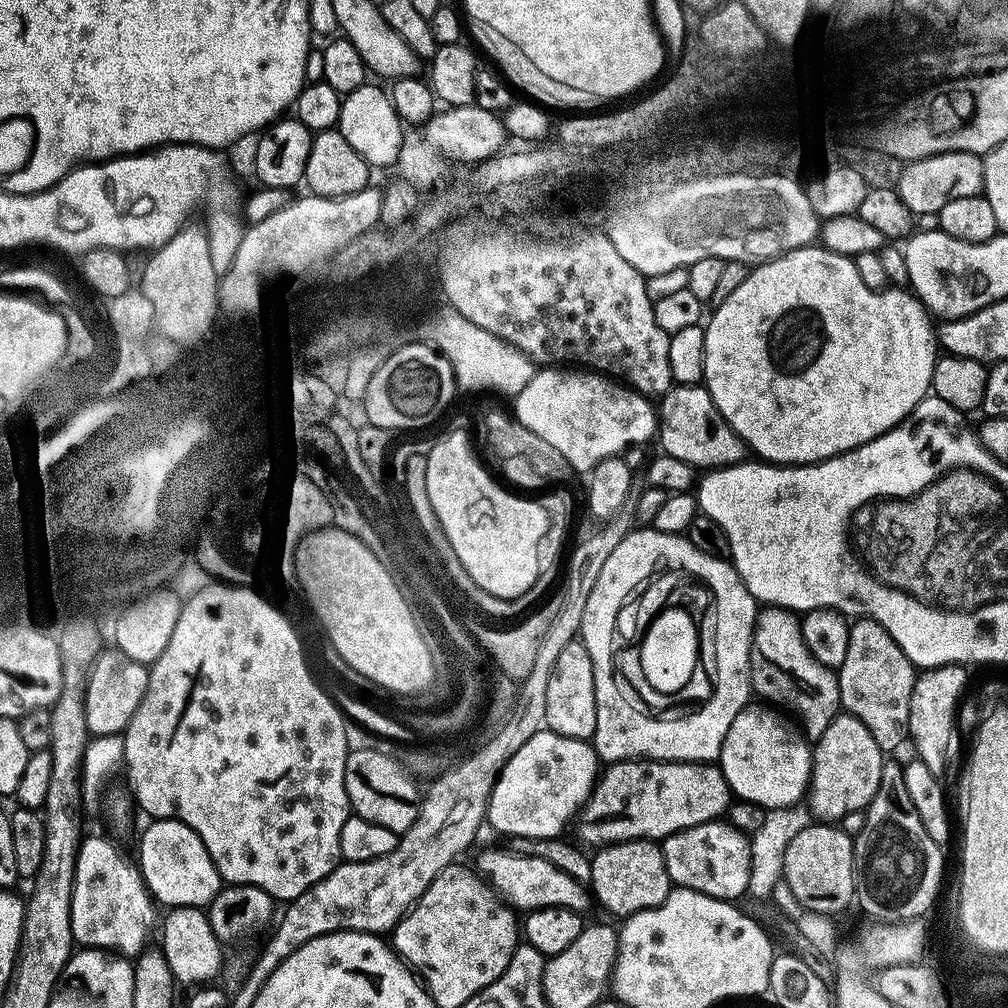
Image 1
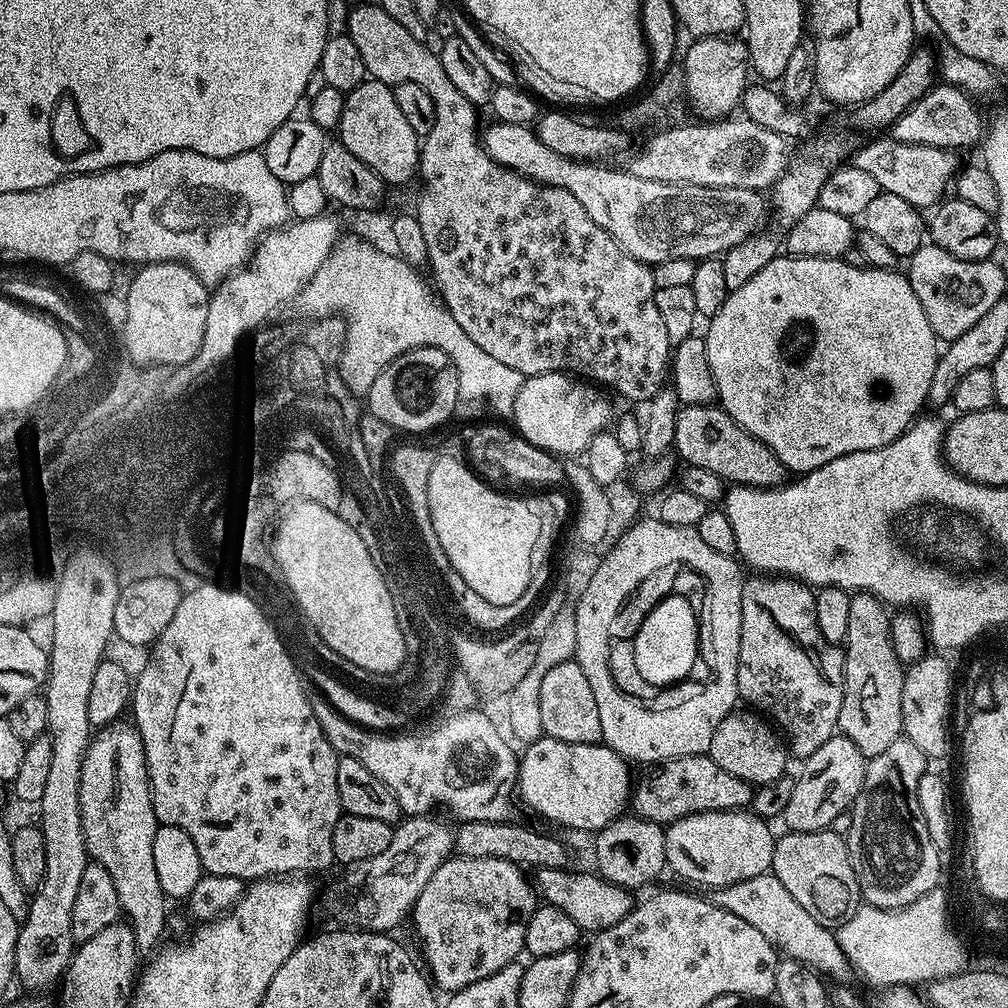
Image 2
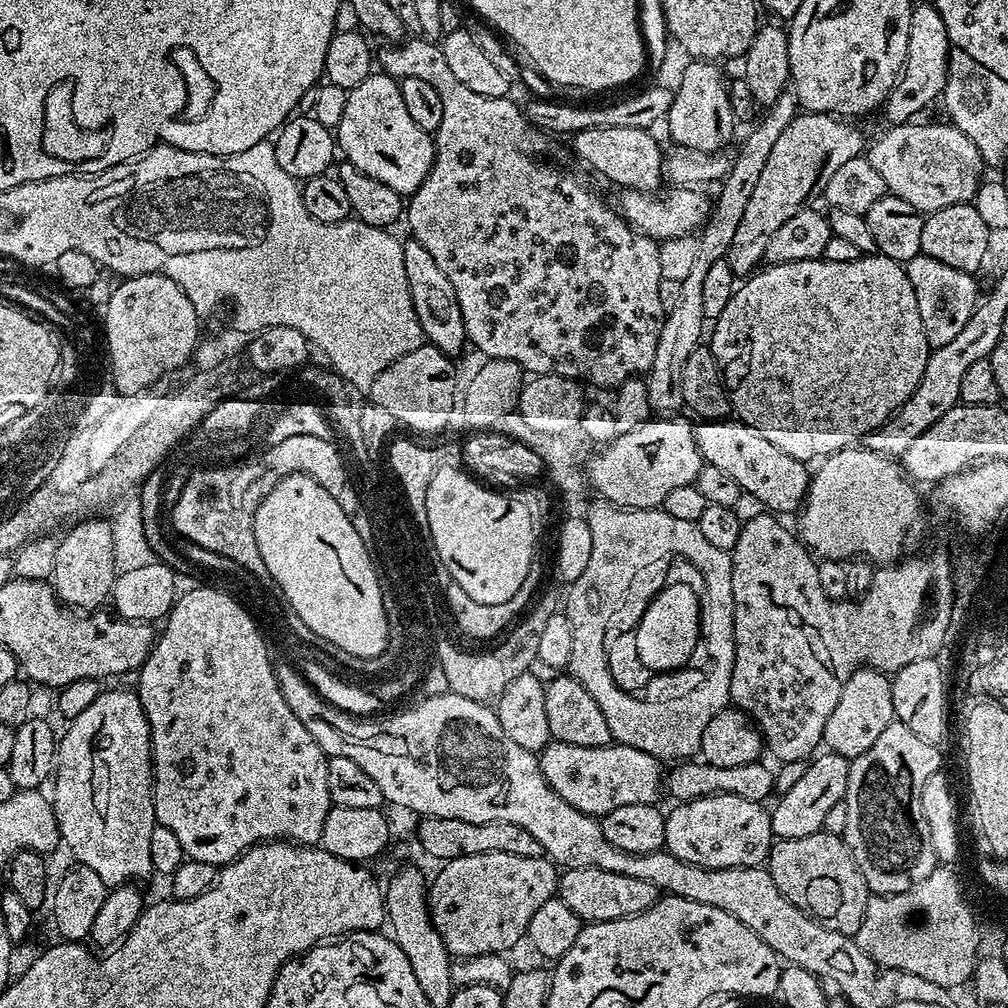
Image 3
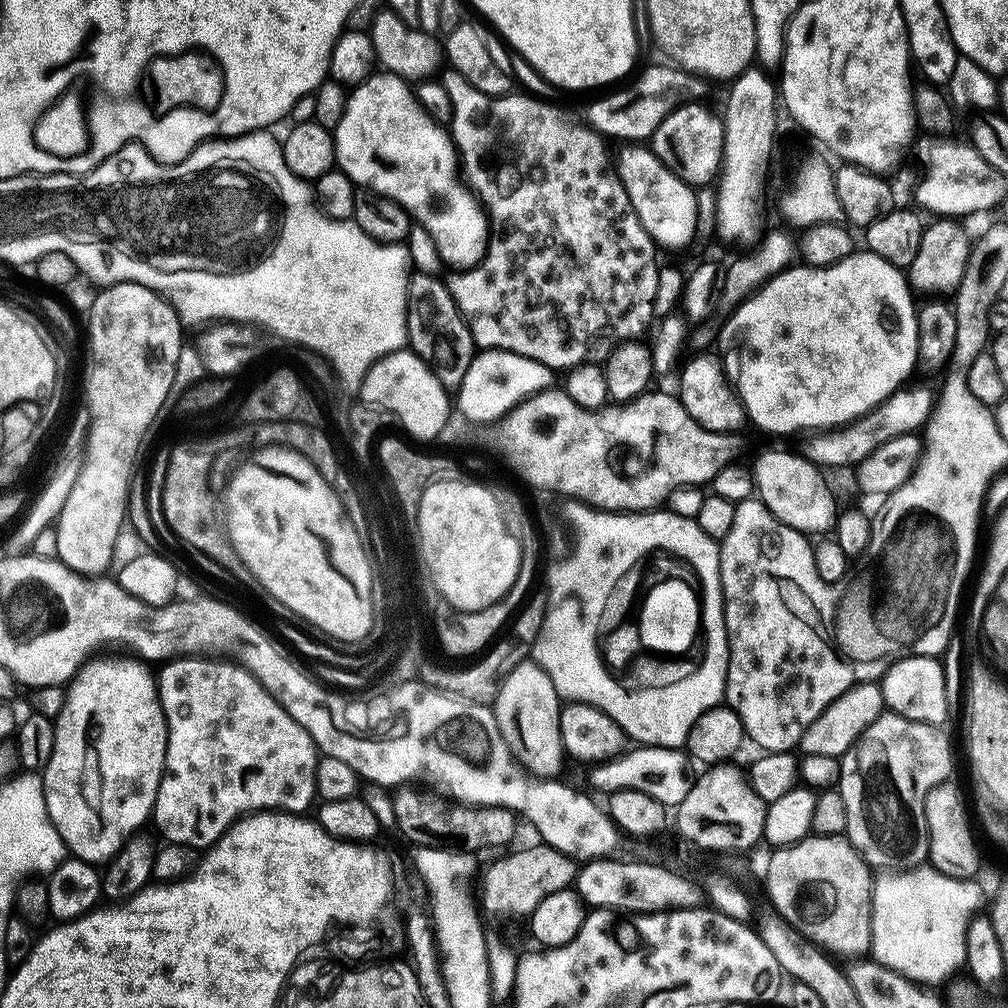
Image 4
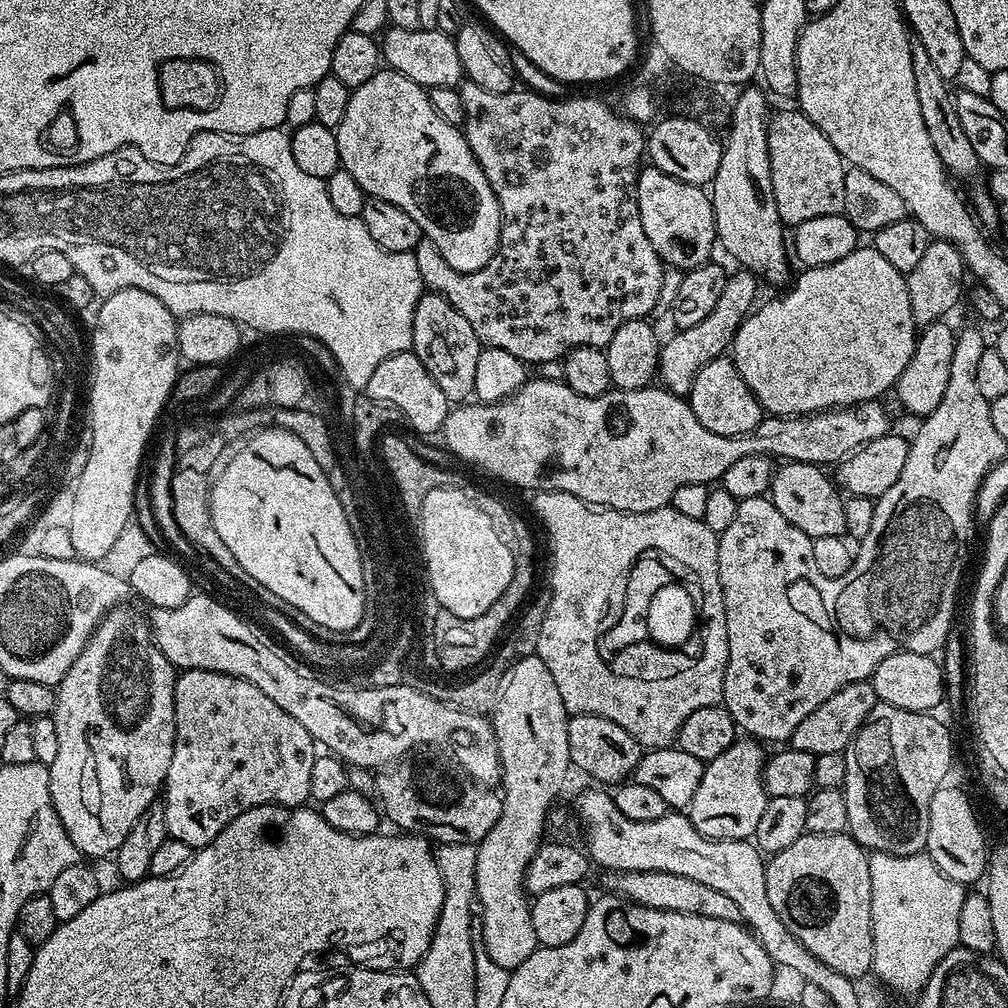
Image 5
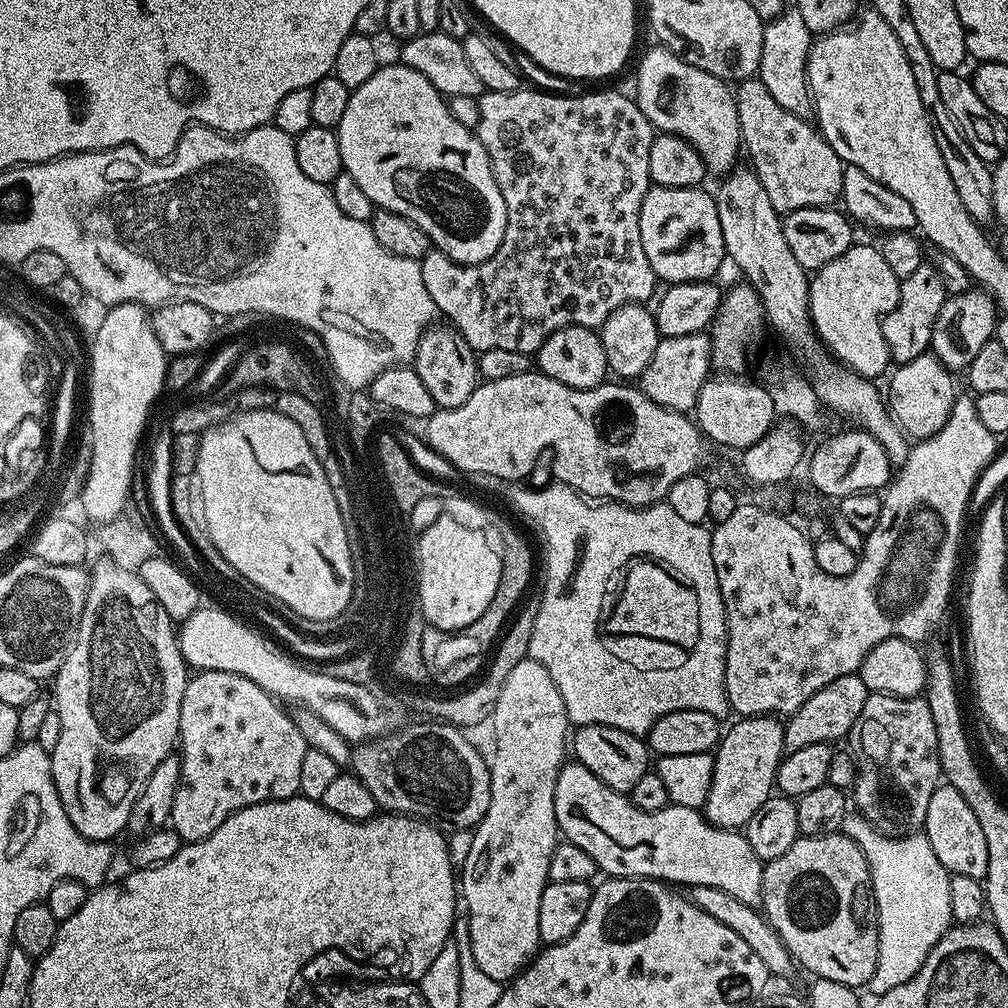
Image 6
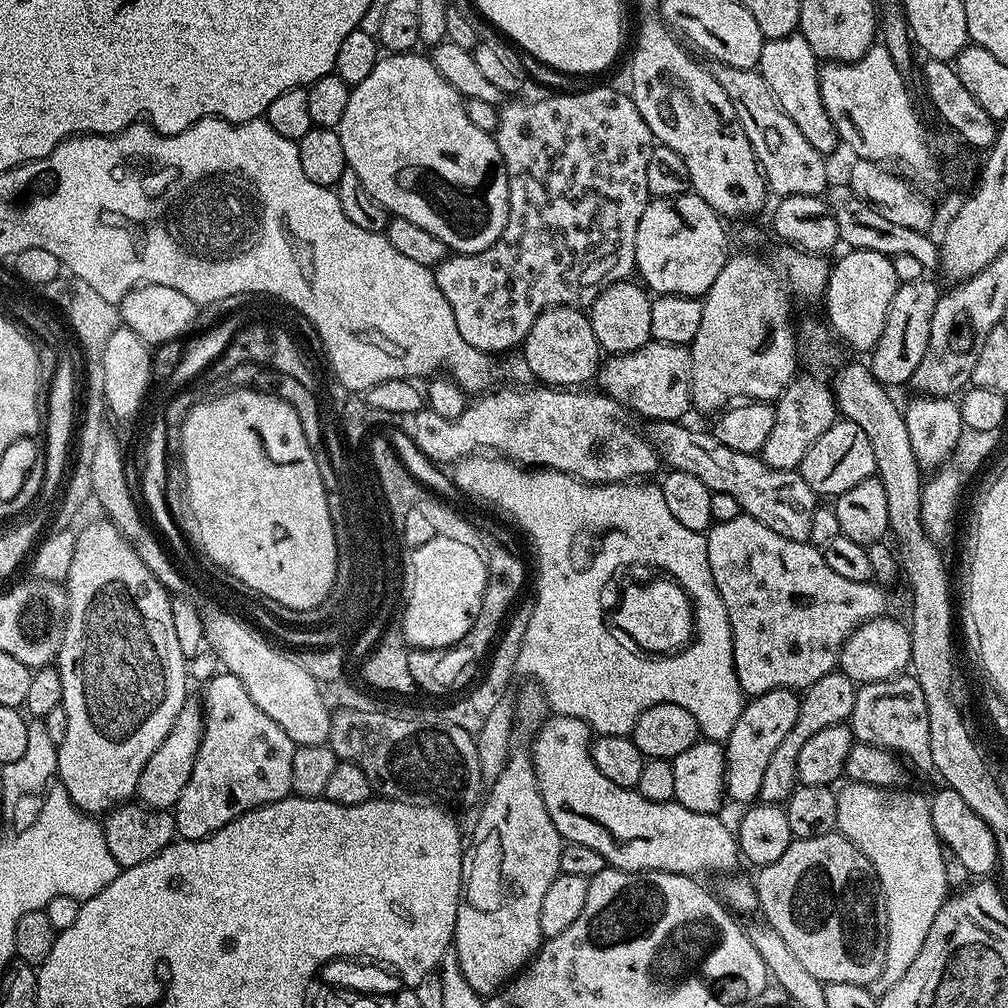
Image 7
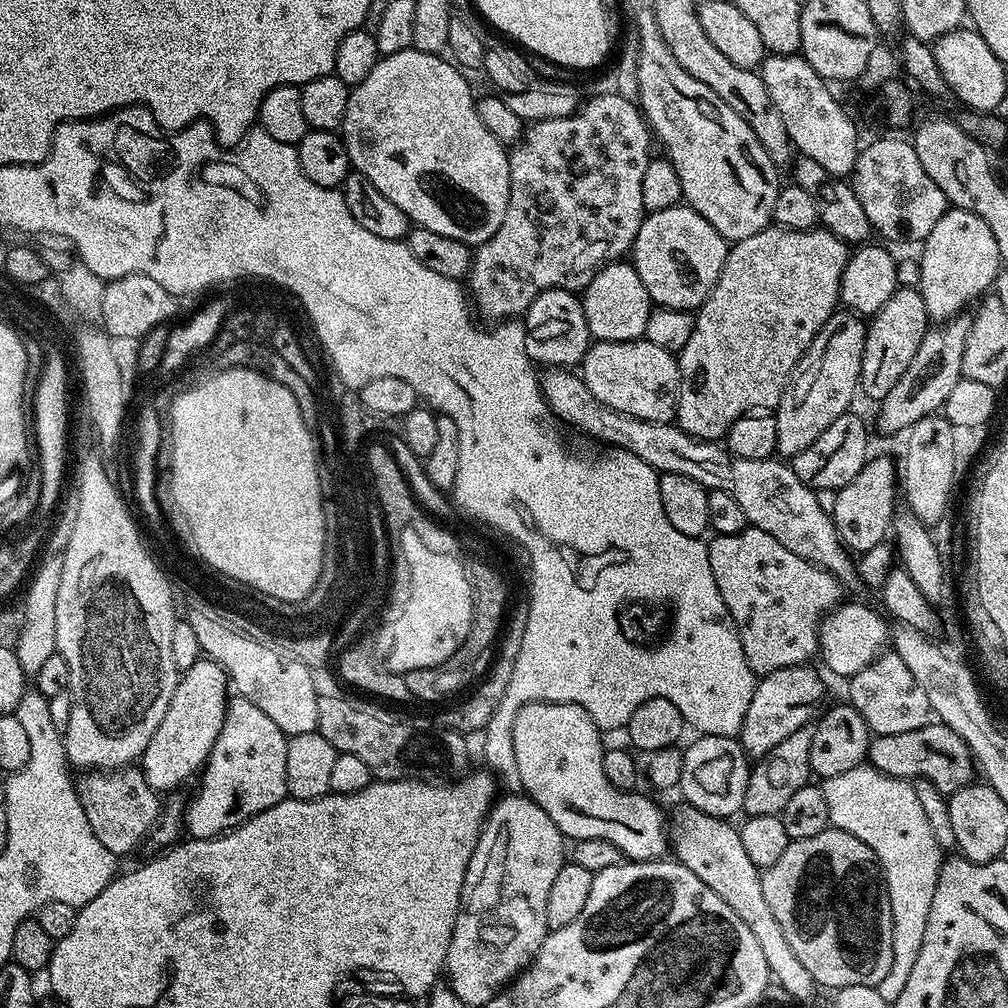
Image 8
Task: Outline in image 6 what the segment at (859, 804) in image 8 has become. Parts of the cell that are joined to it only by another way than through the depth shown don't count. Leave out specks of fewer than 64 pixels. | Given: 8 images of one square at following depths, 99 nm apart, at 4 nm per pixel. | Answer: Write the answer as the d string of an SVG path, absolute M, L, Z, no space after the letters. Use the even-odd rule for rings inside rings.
M849 814L844 818L843 835L851 838L862 850L872 875L872 898L876 901L876 921L880 924L878 938L878 962L872 977L868 979L867 991L872 991L873 997L894 990L894 986L902 986L918 974L922 962L930 954L944 933L953 923L950 910L950 882L952 876L938 862L938 854L934 854L934 846L930 846L927 836L913 834L911 836L883 836L872 826L872 823L859 814Z

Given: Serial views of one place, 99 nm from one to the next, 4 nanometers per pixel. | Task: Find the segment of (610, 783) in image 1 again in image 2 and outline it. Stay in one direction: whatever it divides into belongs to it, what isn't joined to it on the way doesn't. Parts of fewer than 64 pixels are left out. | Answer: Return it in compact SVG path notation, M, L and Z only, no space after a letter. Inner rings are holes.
M705 754L703 756L683 756L673 760L665 760L655 769L653 776L644 776L635 781L630 793L630 808L635 815L644 820L653 820L656 824L667 826L683 816L692 816L696 812L735 812L751 805L753 785L748 781L730 774L730 770L722 770L718 762Z

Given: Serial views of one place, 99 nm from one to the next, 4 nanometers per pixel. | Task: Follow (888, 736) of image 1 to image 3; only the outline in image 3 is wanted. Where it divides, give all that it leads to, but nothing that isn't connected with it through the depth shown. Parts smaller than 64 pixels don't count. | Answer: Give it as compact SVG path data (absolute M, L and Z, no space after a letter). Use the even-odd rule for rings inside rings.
M862 667L842 686L842 698L838 698L838 706L834 706L834 714L826 718L823 747L829 752L836 752L851 762L878 739L878 734L886 730L886 726L894 723L896 711L892 701L892 681L885 673L875 668Z

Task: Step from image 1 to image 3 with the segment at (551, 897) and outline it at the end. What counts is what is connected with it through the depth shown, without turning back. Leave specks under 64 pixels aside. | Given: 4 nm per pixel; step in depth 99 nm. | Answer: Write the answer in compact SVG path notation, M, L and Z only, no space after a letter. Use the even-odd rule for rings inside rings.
M565 868L558 876L558 898L578 914L581 921L616 920L620 916L637 916L655 906L658 889L642 878L616 874L597 868Z

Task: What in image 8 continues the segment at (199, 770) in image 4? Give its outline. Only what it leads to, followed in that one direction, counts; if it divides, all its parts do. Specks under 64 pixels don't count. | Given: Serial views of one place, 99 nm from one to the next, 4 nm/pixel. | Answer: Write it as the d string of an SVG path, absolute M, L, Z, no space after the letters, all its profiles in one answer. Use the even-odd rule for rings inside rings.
M236 698L228 705L222 730L202 769L204 781L182 816L187 835L194 840L213 840L250 818L278 806L288 796L286 750L289 737L254 703Z

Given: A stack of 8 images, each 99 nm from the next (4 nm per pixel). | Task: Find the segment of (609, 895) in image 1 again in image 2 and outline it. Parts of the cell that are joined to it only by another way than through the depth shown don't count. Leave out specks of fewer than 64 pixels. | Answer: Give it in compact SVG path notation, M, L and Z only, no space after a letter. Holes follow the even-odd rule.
M626 814L610 821L607 826L595 833L594 840L596 840L595 871L611 884L629 890L637 890L636 888L642 887L643 884L658 879L660 871L665 871L668 863L664 828L653 820L644 820L635 814Z

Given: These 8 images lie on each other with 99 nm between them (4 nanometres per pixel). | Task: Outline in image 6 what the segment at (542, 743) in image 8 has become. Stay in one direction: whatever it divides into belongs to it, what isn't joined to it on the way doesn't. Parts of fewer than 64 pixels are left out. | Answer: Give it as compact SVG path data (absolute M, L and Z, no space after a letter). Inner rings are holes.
M575 762L565 763L558 774L558 782L554 786L554 814L556 815L556 826L559 835L563 837L567 843L574 846L582 846L582 850L586 850L586 854L590 854L590 858L594 858L597 869L601 873L607 874L609 877L615 878L618 876L634 876L637 878L647 878L650 880L662 880L672 886L715 886L717 890L726 890L726 894L734 894L734 898L738 898L738 902L746 902L746 906L751 908L760 908L764 891L762 890L762 878L764 877L764 864L756 857L754 850L750 850L750 842L739 831L731 828L716 828L710 821L706 819L703 811L695 808L687 808L686 806L678 806L677 804L669 803L668 807L658 810L657 812L647 812L638 806L632 804L631 799L623 792L615 792L610 790L610 786L606 786L594 774L590 774L590 770L586 770L586 766Z

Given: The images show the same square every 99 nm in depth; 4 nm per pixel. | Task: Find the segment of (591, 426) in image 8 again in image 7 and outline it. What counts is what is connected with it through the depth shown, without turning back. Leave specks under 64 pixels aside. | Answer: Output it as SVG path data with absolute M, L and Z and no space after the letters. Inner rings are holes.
M653 420L647 425L649 427L646 428L647 438L655 446L661 461L665 465L669 464L667 466L669 469L694 474L694 478L706 482L706 486L712 493L731 494L738 501L743 515L758 518L762 526L770 526L770 530L774 530L774 534L782 534L782 538L807 541L811 537L808 535L812 532L812 519L816 516L818 497L810 490L810 486L806 486L799 471L774 470L766 466L766 462L760 459L759 455L742 454L738 450L730 450L730 446L722 446L722 442L718 442L718 438L712 435L711 431L699 432L698 429L687 428L686 425L687 423L675 420Z

